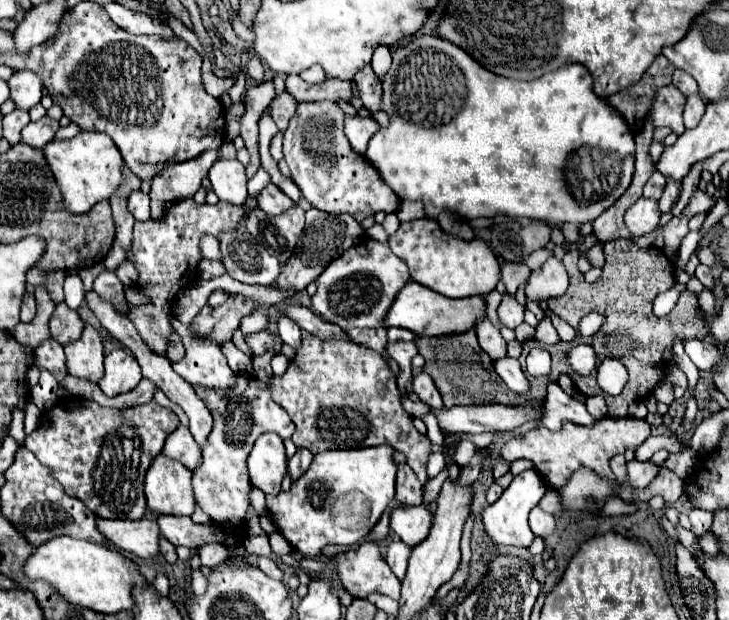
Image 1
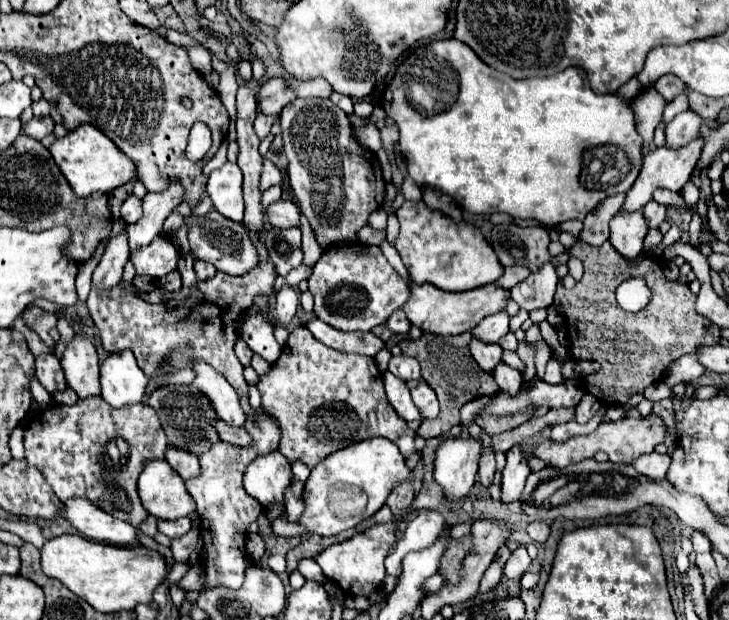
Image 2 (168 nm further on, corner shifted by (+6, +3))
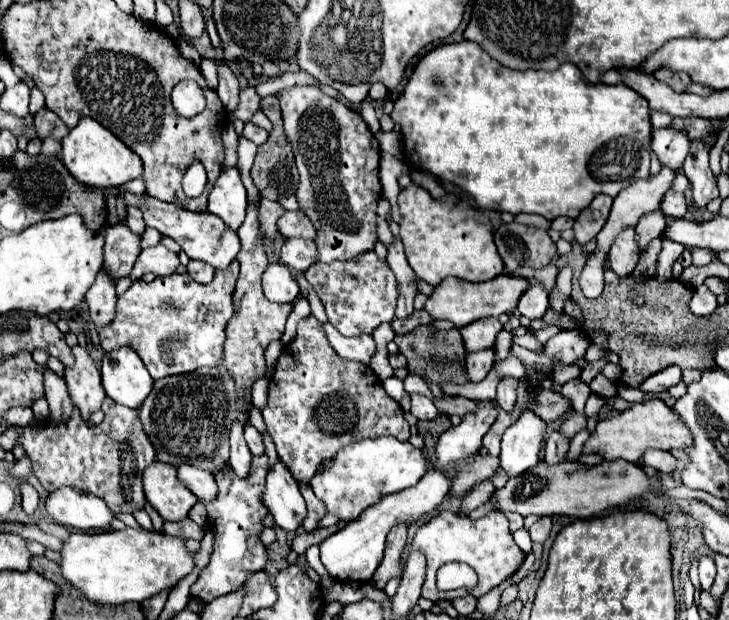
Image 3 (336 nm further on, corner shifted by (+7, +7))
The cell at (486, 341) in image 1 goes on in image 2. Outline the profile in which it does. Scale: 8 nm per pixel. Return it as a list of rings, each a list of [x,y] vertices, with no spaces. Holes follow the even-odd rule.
[[[479,340],[471,342],[471,356],[475,358],[475,362],[479,362],[485,372],[493,372],[493,368],[501,362],[501,354],[503,348],[497,344],[483,344]]]

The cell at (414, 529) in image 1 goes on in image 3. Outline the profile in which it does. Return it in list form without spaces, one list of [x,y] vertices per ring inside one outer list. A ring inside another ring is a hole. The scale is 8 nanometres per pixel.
[[[444,510],[418,528],[418,532],[414,534],[408,548],[418,550],[426,556],[426,580],[422,586],[422,596],[432,602],[436,602],[440,598],[452,600],[452,598],[460,598],[460,596],[468,594],[466,588],[458,588],[458,590],[450,590],[450,592],[438,590],[436,570],[446,562],[466,562],[468,566],[474,568],[474,572],[478,574],[478,584],[472,590],[472,594],[476,598],[480,598],[488,590],[496,588],[506,578],[510,578],[522,566],[522,562],[526,558],[524,552],[512,540],[512,534],[508,530],[508,520],[504,518],[502,512],[490,512],[488,516],[484,516],[480,520],[470,520],[464,514],[452,514],[452,512]]]

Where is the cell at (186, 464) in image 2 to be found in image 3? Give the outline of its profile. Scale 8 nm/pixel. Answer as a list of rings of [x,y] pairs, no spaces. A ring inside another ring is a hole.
[[[180,464],[178,468],[178,480],[192,490],[198,498],[202,500],[212,500],[216,494],[216,484],[214,484],[214,476],[194,464]]]

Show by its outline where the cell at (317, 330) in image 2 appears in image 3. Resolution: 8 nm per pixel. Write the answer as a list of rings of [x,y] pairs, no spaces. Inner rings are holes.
[[[328,322],[324,324],[324,332],[326,332],[326,338],[328,338],[330,346],[342,358],[346,358],[346,360],[358,360],[358,362],[370,362],[370,356],[374,354],[374,348],[376,348],[376,342],[374,342],[374,338],[370,334],[346,338],[346,336],[338,334],[334,330],[334,326],[330,326]]]

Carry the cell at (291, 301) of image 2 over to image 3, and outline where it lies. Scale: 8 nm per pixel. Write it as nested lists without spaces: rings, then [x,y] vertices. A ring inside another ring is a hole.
[[[280,262],[270,264],[266,268],[266,274],[262,276],[262,288],[264,288],[266,298],[270,302],[278,302],[278,304],[292,304],[300,294],[300,288],[298,288],[294,276]]]

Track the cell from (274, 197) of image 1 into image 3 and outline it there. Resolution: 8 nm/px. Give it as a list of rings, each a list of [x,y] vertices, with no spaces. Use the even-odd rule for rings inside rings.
[[[286,210],[280,218],[278,218],[278,230],[282,232],[282,236],[290,238],[314,238],[314,224],[310,222],[310,218],[306,218],[306,214],[302,210]]]

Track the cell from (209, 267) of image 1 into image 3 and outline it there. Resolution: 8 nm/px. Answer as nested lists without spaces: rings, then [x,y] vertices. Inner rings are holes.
[[[190,260],[188,264],[188,274],[196,280],[196,282],[210,282],[214,278],[214,268],[210,268],[210,264],[206,262],[198,262],[198,260]]]

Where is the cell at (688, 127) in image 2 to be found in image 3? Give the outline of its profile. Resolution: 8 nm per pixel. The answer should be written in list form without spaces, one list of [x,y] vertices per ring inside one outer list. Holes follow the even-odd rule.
[[[674,126],[654,130],[652,136],[652,150],[658,154],[658,160],[674,170],[682,168],[682,162],[690,154],[690,144],[692,140],[688,138],[688,132]]]

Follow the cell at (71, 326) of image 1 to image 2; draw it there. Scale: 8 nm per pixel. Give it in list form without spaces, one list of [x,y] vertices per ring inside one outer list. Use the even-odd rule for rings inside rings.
[[[29,306],[25,312],[23,312],[23,320],[25,324],[35,330],[39,334],[39,338],[47,344],[47,346],[53,346],[53,338],[49,336],[49,330],[57,324],[57,318],[45,310],[41,310],[39,306]]]

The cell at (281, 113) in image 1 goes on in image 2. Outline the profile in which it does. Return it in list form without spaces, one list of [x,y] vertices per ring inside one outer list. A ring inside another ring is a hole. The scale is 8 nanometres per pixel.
[[[257,114],[257,118],[255,118],[255,124],[253,124],[253,128],[255,128],[255,134],[259,136],[259,140],[263,140],[269,132],[271,132],[271,126],[273,126],[273,122],[277,120],[277,116],[265,116],[265,114]]]

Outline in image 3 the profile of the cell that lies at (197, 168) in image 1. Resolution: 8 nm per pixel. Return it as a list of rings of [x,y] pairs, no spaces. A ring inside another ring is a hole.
[[[116,224],[106,228],[104,240],[104,266],[116,280],[128,276],[142,250],[142,234],[134,234],[126,224]]]

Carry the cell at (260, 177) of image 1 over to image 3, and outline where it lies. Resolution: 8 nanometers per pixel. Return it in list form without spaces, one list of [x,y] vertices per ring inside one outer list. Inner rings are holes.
[[[156,244],[140,252],[130,276],[132,280],[140,280],[146,272],[152,272],[156,276],[168,276],[176,270],[178,264],[180,264],[178,254],[170,252],[164,244]]]

